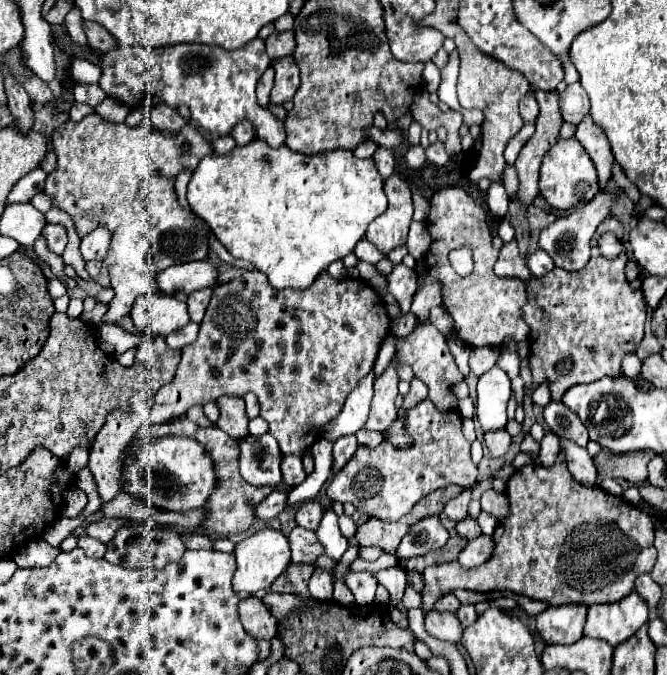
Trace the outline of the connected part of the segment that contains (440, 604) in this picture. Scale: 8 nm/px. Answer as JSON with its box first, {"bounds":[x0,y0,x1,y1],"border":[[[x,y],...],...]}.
{"bounds":[435,595,459,613],"border":[[[445,595],[445,597],[441,597],[437,603],[435,603],[435,611],[439,611],[439,613],[443,613],[443,611],[447,611],[447,613],[455,613],[457,609],[459,609],[459,601],[453,597],[453,595]]]}

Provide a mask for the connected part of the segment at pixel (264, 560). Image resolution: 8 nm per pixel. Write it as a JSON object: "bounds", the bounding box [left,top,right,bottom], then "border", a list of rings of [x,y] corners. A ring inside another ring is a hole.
{"bounds":[233,529,291,593],"border":[[[261,529],[255,535],[243,539],[241,543],[237,543],[233,555],[235,555],[235,561],[237,561],[237,571],[233,575],[233,589],[237,593],[239,591],[255,593],[259,589],[269,589],[271,583],[291,563],[289,561],[289,541],[281,531],[275,531],[275,529]]]}

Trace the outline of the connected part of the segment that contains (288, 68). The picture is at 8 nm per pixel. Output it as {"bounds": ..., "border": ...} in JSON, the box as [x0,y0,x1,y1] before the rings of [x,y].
{"bounds":[271,57,299,105],"border":[[[281,57],[271,61],[271,67],[275,69],[275,83],[271,91],[271,103],[281,105],[285,101],[291,101],[293,93],[299,87],[299,69],[293,61],[293,57]]]}

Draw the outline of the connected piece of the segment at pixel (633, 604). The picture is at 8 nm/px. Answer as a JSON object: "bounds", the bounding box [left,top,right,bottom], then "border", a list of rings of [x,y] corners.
{"bounds":[585,591,647,647],"border":[[[633,591],[629,597],[613,605],[591,605],[585,635],[593,639],[603,639],[615,647],[635,635],[635,631],[643,623],[647,623],[647,619],[647,601]]]}

